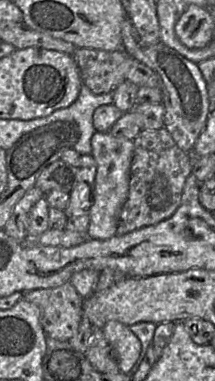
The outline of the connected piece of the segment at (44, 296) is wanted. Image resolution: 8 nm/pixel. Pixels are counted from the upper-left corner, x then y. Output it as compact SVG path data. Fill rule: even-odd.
M70 281L54 288L27 291L23 297L39 307L47 337L67 341L78 331L85 298Z

